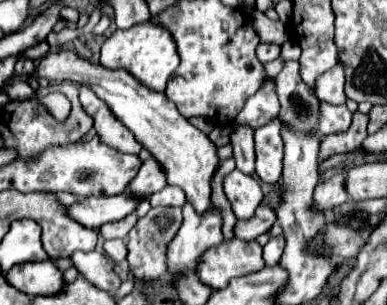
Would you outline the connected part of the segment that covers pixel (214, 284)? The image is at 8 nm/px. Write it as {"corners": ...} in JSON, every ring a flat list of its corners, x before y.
{"corners":[[224,241,218,247,212,247,204,253,204,259,198,267,198,277,212,289,224,289,230,279,244,277,264,269,262,245,256,241]]}

